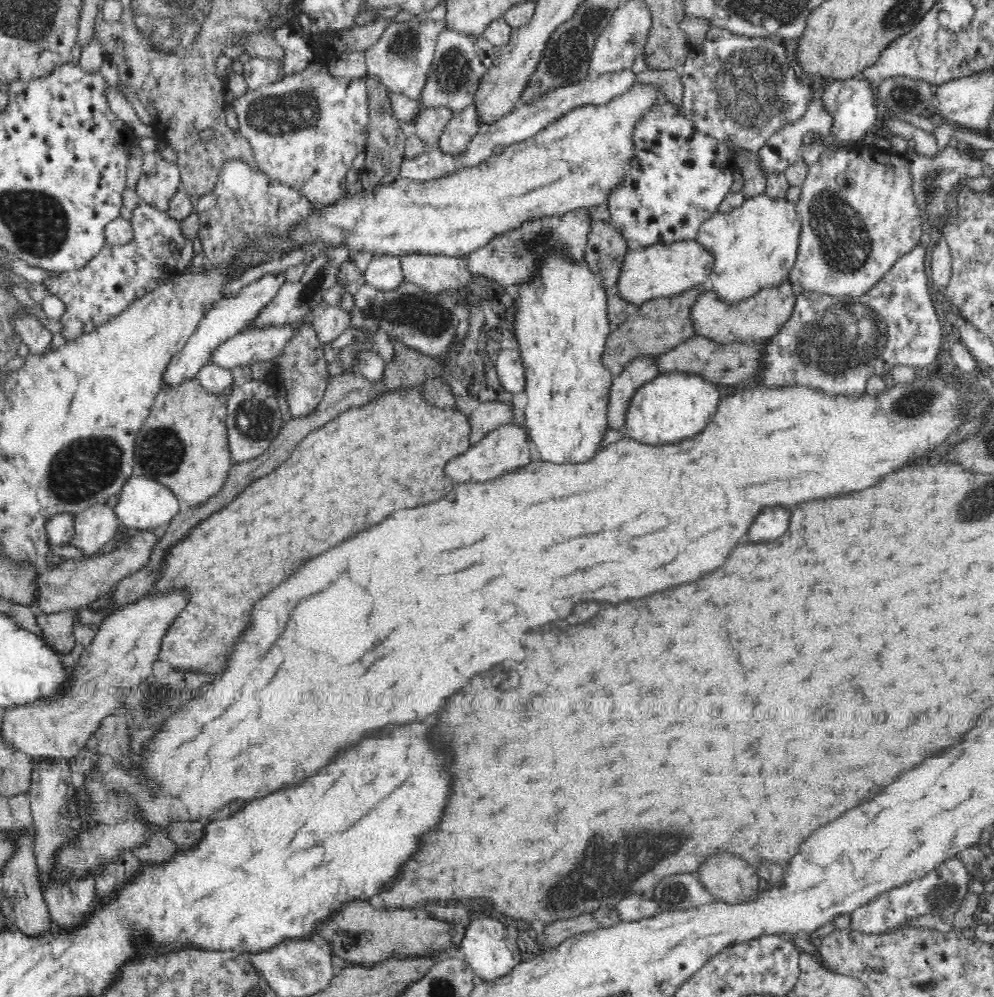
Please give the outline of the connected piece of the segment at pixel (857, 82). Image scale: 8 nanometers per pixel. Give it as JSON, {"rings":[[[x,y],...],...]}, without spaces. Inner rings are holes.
{"rings":[[[864,76],[853,77],[844,82],[830,82],[824,92],[822,101],[826,103],[826,109],[834,116],[834,128],[831,136],[838,141],[857,141],[864,134],[868,134],[874,124],[880,120],[880,93],[878,83]]]}

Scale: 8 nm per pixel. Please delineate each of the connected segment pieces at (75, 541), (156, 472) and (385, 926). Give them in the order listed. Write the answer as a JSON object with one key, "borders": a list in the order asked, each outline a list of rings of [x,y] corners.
{"borders":[[[[106,503],[95,504],[75,514],[73,523],[73,533],[68,543],[82,550],[84,555],[100,552],[116,531],[123,528],[118,522],[113,507]]],[[[236,366],[231,369],[234,376],[232,388],[222,394],[208,392],[199,381],[190,379],[176,388],[161,388],[155,396],[148,416],[145,418],[135,438],[135,468],[134,474],[144,478],[154,479],[160,485],[172,491],[177,500],[184,500],[190,506],[199,505],[214,496],[226,482],[228,469],[233,465],[228,450],[227,430],[225,418],[229,396],[234,387],[253,380],[249,366]]],[[[368,901],[352,902],[338,914],[316,928],[316,933],[329,940],[332,954],[348,960],[352,965],[382,962],[392,953],[400,957],[419,957],[428,953],[442,954],[444,950],[460,947],[465,927],[452,922],[430,918],[424,908],[378,910]]]]}

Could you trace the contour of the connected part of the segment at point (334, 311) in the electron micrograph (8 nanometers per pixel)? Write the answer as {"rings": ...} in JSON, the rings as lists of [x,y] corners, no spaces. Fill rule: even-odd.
{"rings":[[[322,299],[311,310],[310,320],[319,340],[326,345],[335,341],[347,329],[350,317],[341,306],[332,305]]]}

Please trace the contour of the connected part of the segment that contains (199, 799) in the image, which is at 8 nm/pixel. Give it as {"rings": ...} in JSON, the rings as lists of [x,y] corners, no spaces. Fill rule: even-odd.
{"rings":[[[920,370],[912,382],[894,381],[894,384],[886,386],[880,394],[868,394],[864,390],[864,394],[852,393],[852,396],[846,393],[832,394],[820,387],[800,386],[798,383],[791,385],[768,385],[766,382],[746,383],[744,388],[721,395],[712,422],[696,436],[692,435],[672,444],[656,446],[624,436],[619,441],[602,448],[590,462],[558,465],[544,461],[530,461],[526,466],[485,480],[486,482],[470,481],[456,485],[442,500],[436,500],[432,504],[394,512],[388,520],[380,522],[378,526],[364,530],[356,534],[354,538],[350,538],[348,542],[342,542],[340,546],[320,554],[312,562],[306,562],[292,578],[282,582],[268,598],[258,602],[254,610],[252,630],[248,630],[248,634],[240,638],[242,642],[232,654],[230,666],[224,672],[224,678],[216,680],[210,688],[204,688],[204,694],[200,694],[202,698],[196,698],[190,704],[186,704],[174,718],[170,717],[162,722],[166,724],[166,730],[158,730],[158,738],[150,748],[144,746],[145,752],[150,750],[150,756],[143,754],[141,762],[144,760],[146,770],[154,772],[152,776],[156,778],[156,782],[160,782],[152,786],[160,786],[160,788],[164,786],[170,790],[162,790],[158,798],[154,800],[150,798],[152,794],[148,790],[140,790],[144,788],[144,782],[138,782],[136,778],[126,774],[127,770],[123,766],[113,765],[111,762],[107,765],[105,772],[102,772],[102,778],[92,774],[88,781],[83,782],[83,789],[87,790],[88,799],[92,804],[91,816],[96,819],[96,826],[92,831],[88,831],[84,826],[80,841],[64,846],[64,849],[60,850],[56,877],[64,879],[70,875],[86,874],[92,871],[95,878],[100,862],[113,859],[120,849],[131,850],[132,846],[139,845],[144,840],[143,834],[146,829],[142,827],[144,822],[137,821],[136,806],[139,806],[139,810],[146,812],[154,822],[164,826],[170,816],[196,820],[202,814],[210,818],[214,816],[214,813],[220,813],[222,808],[234,798],[254,800],[264,794],[270,794],[272,790],[278,790],[280,786],[300,782],[306,776],[316,774],[320,766],[328,764],[334,752],[338,752],[344,746],[350,746],[352,742],[362,738],[368,730],[388,726],[394,722],[404,724],[412,720],[422,720],[428,714],[438,712],[446,696],[460,692],[460,688],[468,688],[470,678],[473,678],[474,674],[488,670],[492,664],[506,660],[516,664],[521,663],[525,658],[520,641],[522,634],[532,630],[532,626],[542,626],[546,622],[566,616],[578,602],[582,600],[618,602],[624,598],[640,598],[650,592],[662,590],[666,586],[694,582],[702,578],[704,574],[718,570],[728,560],[732,550],[738,546],[740,538],[748,532],[750,524],[764,508],[774,508],[774,506],[790,508],[800,502],[830,500],[830,498],[848,496],[852,492],[862,492],[862,490],[868,490],[880,484],[884,476],[894,474],[896,470],[900,470],[914,458],[922,458],[922,456],[938,452],[952,438],[964,432],[964,424],[970,424],[974,422],[974,418],[978,418],[974,406],[966,402],[966,396],[962,394],[960,384],[952,382],[950,377],[940,372],[928,374],[926,370]]]}

